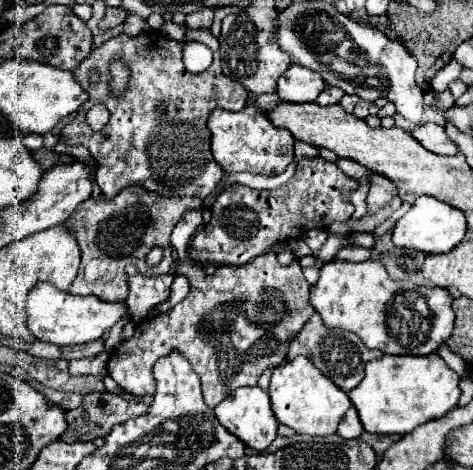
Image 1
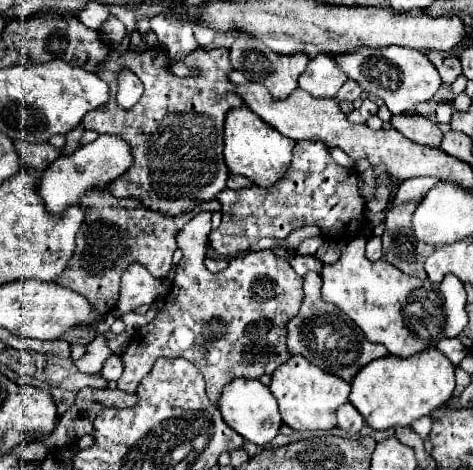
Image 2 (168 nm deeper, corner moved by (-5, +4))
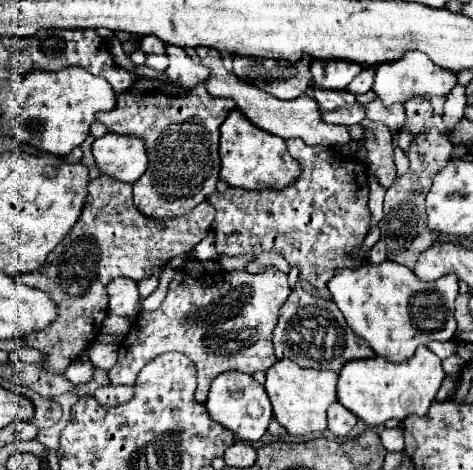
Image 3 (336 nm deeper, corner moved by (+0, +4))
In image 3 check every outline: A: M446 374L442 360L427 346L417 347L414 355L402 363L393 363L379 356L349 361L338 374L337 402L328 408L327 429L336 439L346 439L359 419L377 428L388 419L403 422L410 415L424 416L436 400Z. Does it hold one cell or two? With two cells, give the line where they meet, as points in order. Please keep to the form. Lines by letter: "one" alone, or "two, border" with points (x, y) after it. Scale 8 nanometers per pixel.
A: two, border (336, 402), (351, 410), (359, 418)

